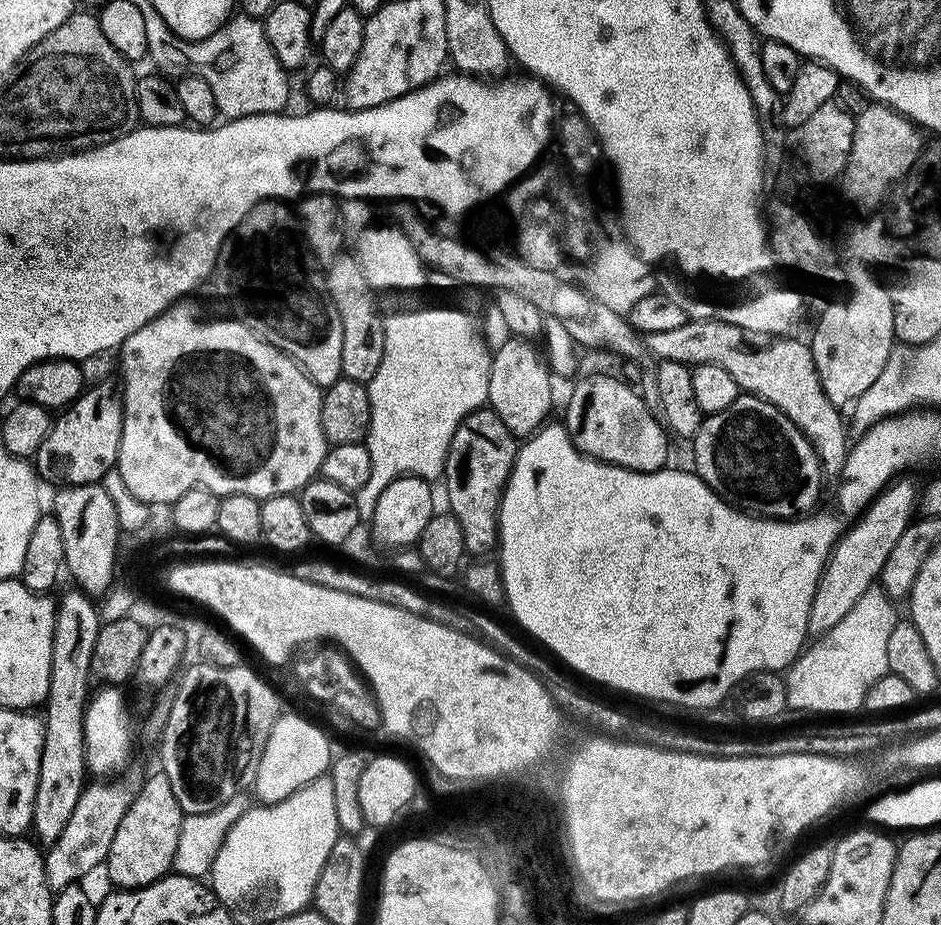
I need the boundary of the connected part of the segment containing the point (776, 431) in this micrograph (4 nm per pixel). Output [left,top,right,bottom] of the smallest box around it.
[690,394,826,520]

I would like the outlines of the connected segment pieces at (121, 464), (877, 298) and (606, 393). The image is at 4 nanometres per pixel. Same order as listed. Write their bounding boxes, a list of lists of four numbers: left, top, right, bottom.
[[115,298,330,506],[810,259,897,406],[564,374,669,472]]

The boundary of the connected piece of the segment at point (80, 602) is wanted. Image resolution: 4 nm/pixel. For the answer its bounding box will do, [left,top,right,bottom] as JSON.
[32,588,102,846]

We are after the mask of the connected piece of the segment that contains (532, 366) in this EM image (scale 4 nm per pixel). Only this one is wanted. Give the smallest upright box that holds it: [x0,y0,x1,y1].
[487,338,552,438]

